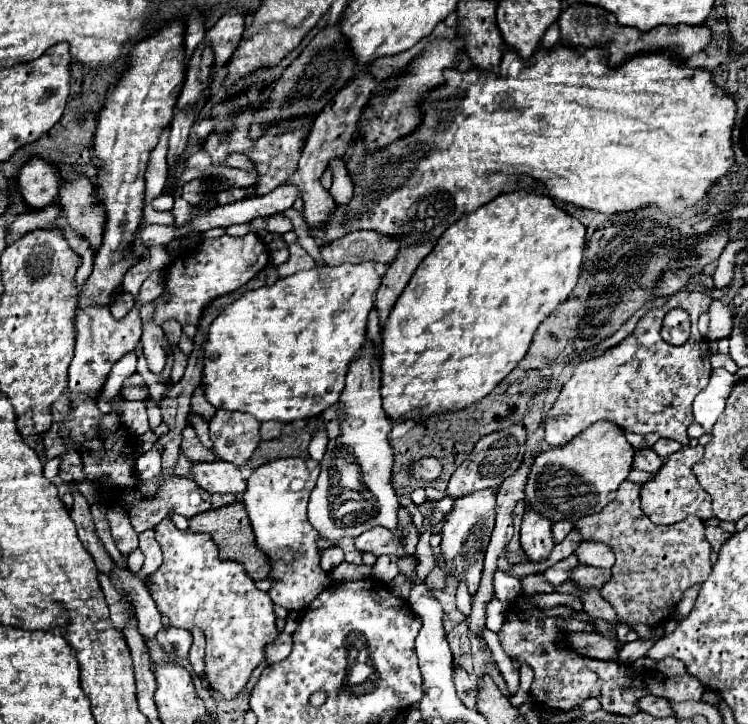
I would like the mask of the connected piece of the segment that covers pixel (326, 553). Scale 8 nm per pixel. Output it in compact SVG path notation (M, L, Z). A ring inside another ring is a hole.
M336 545L336 547L330 547L330 549L324 549L322 551L322 559L320 559L320 567L324 571L330 571L332 567L336 567L338 563L344 561L344 553L342 549Z

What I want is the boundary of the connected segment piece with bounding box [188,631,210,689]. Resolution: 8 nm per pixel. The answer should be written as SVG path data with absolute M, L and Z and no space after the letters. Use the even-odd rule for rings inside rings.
M192 631L192 637L194 637L194 641L192 641L188 661L190 661L192 669L194 669L194 673L202 679L202 685L206 689L210 689L210 683L204 677L204 633L202 631Z

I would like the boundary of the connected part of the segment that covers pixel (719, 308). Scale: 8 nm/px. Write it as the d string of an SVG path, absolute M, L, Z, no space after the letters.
M712 301L708 307L708 313L710 313L710 329L706 339L728 337L728 331L732 327L732 313L728 311L728 307L720 301Z

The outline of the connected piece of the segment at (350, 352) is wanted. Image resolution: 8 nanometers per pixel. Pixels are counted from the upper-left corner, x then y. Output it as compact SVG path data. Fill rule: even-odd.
M364 261L358 265L352 263L342 263L336 267L314 267L308 271L300 271L294 273L290 277L278 279L274 285L270 287L260 287L254 291L246 291L240 299L236 299L234 303L230 303L210 325L210 333L208 333L208 343L204 349L204 369L202 369L202 389L206 393L206 399L216 407L216 409L228 409L228 411L244 411L254 415L258 421L282 421L282 423L290 423L296 419L310 419L310 417L318 417L324 409L332 407L338 401L340 391L344 389L344 377L348 373L348 367L352 363L352 359L356 359L364 347L366 341L366 319L370 309L374 307L374 295L380 287L382 277L376 273L376 263L374 261Z

